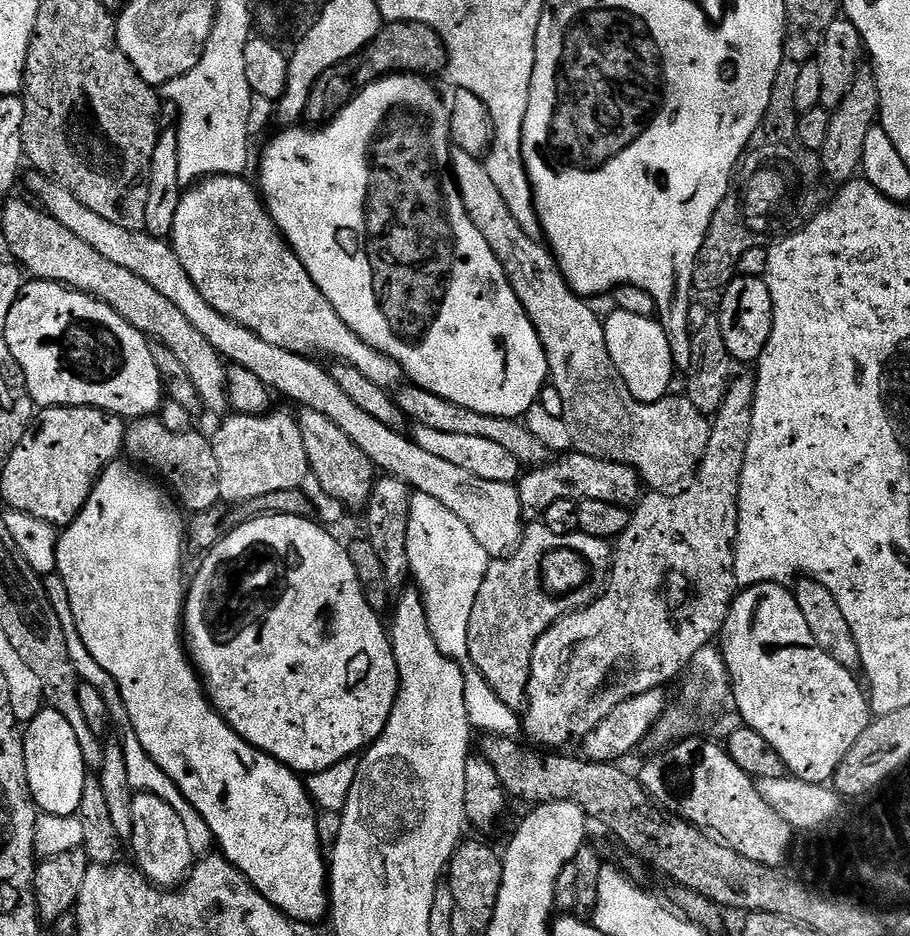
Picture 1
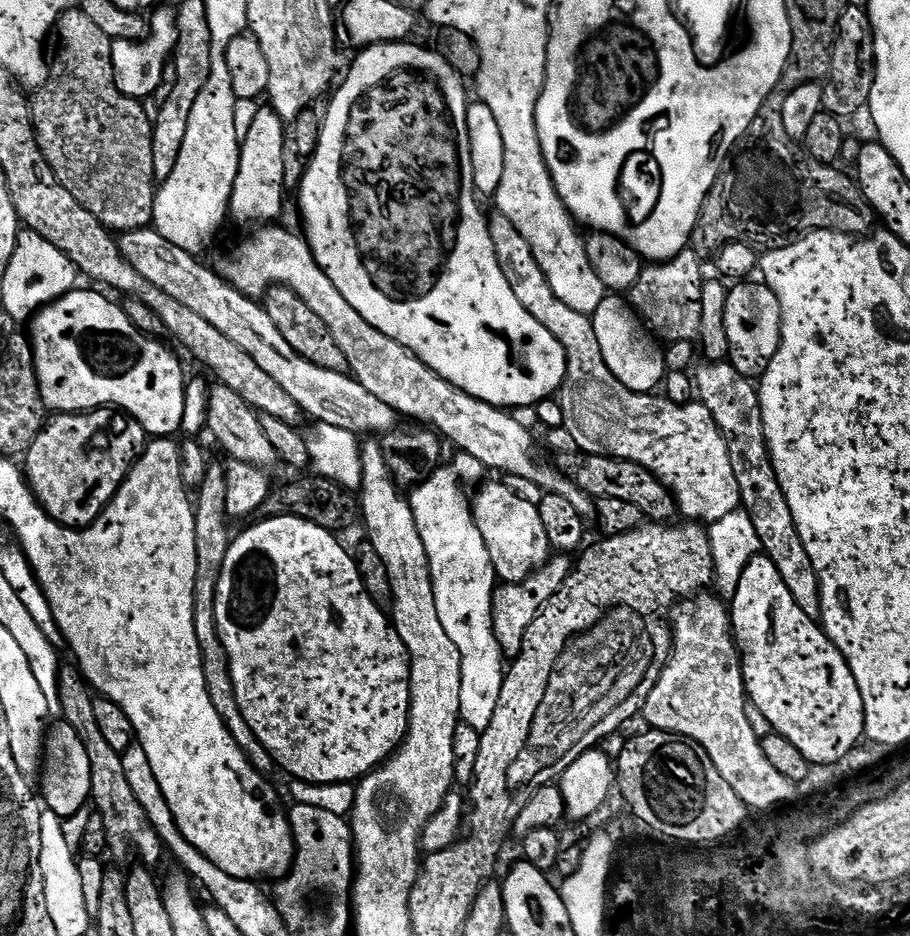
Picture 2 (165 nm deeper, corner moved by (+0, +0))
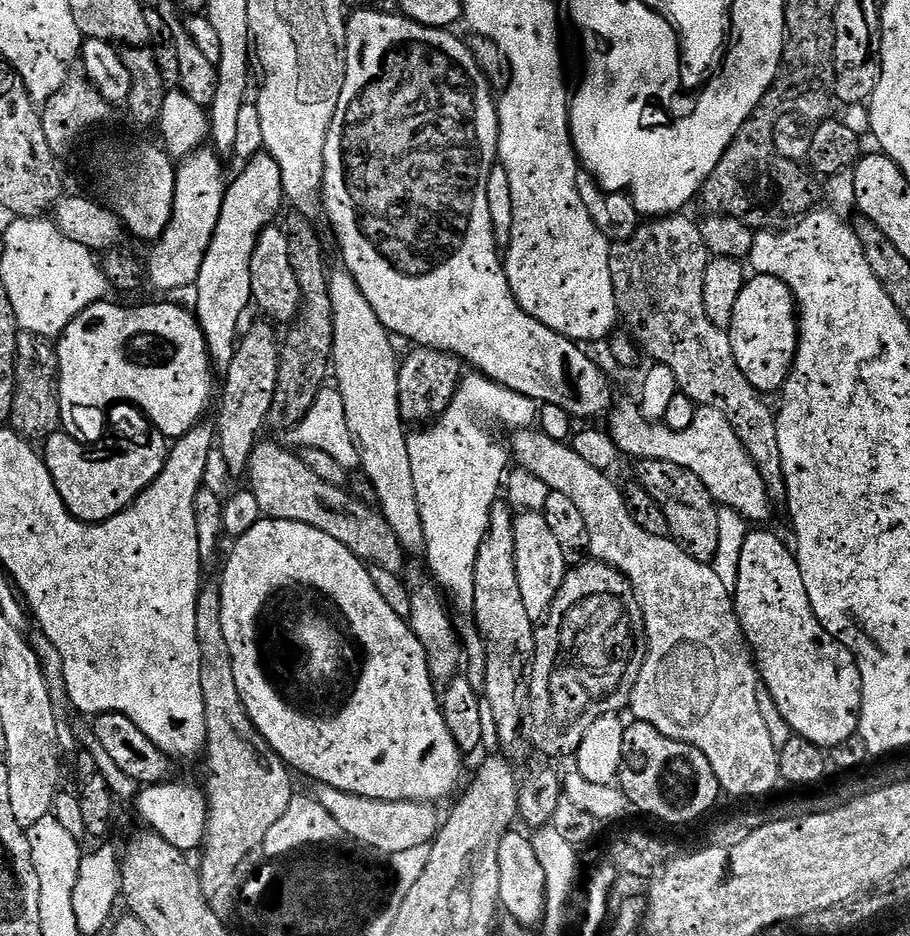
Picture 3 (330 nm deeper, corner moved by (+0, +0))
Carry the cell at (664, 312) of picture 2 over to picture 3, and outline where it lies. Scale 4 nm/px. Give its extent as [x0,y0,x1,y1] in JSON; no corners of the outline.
[610,214,788,505]

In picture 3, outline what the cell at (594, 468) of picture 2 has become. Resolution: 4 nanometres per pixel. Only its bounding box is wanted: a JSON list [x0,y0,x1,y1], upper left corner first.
[635,460,719,564]

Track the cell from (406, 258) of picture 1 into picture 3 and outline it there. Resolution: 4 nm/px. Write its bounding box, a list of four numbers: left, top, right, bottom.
[322,12,613,418]

